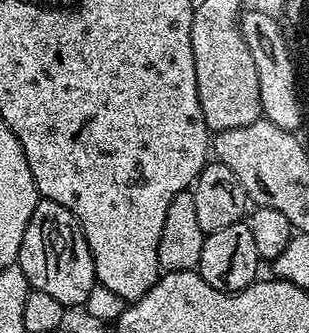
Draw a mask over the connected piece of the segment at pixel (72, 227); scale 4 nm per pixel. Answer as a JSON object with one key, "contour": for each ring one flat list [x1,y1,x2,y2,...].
{"contour":[[38,199,32,215,26,219,23,241,18,246,18,265,32,289,45,292,66,308,82,307,96,286,94,258,75,216,55,201]]}

